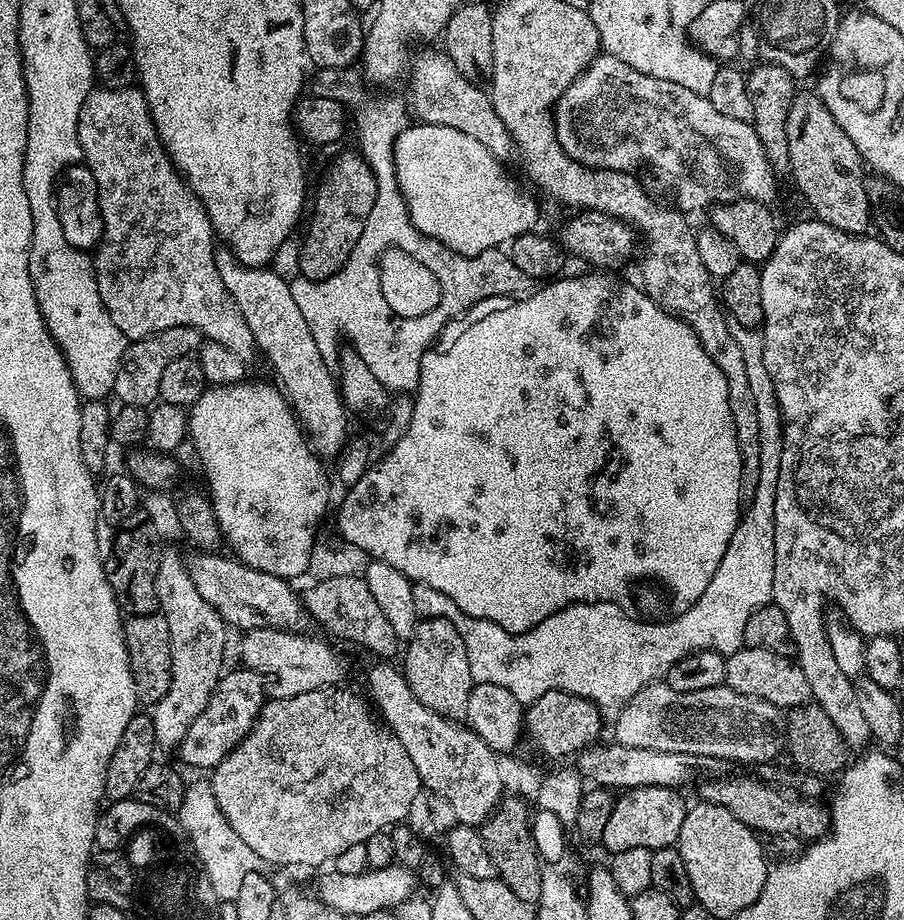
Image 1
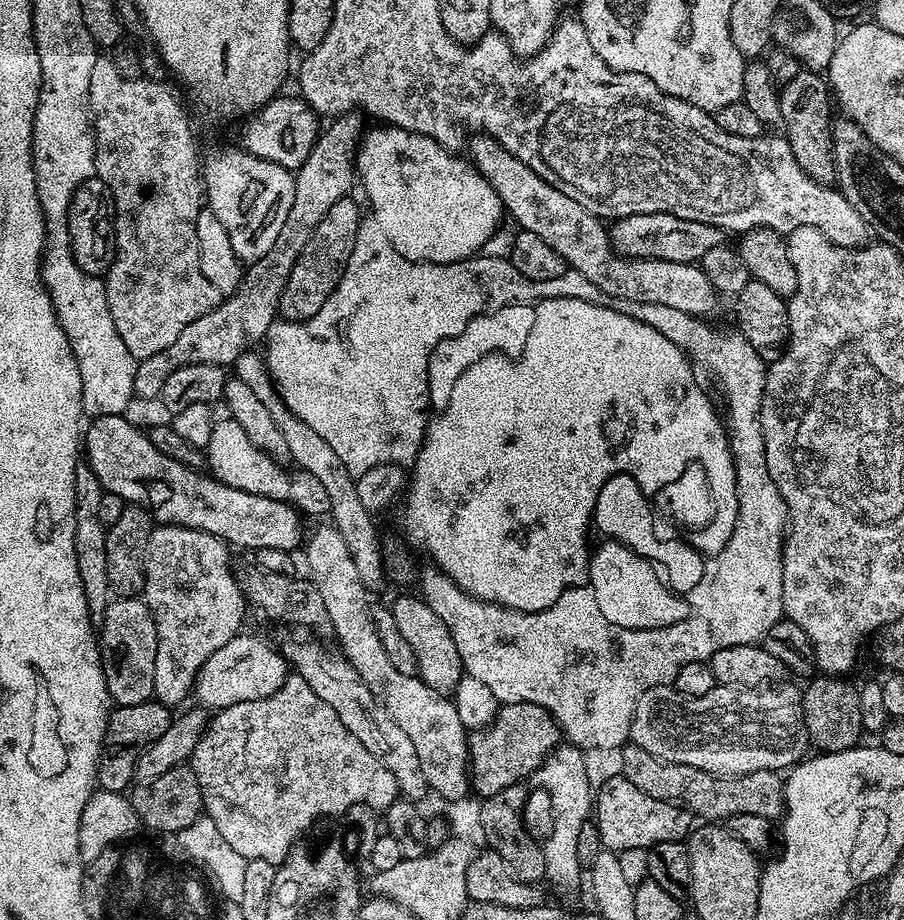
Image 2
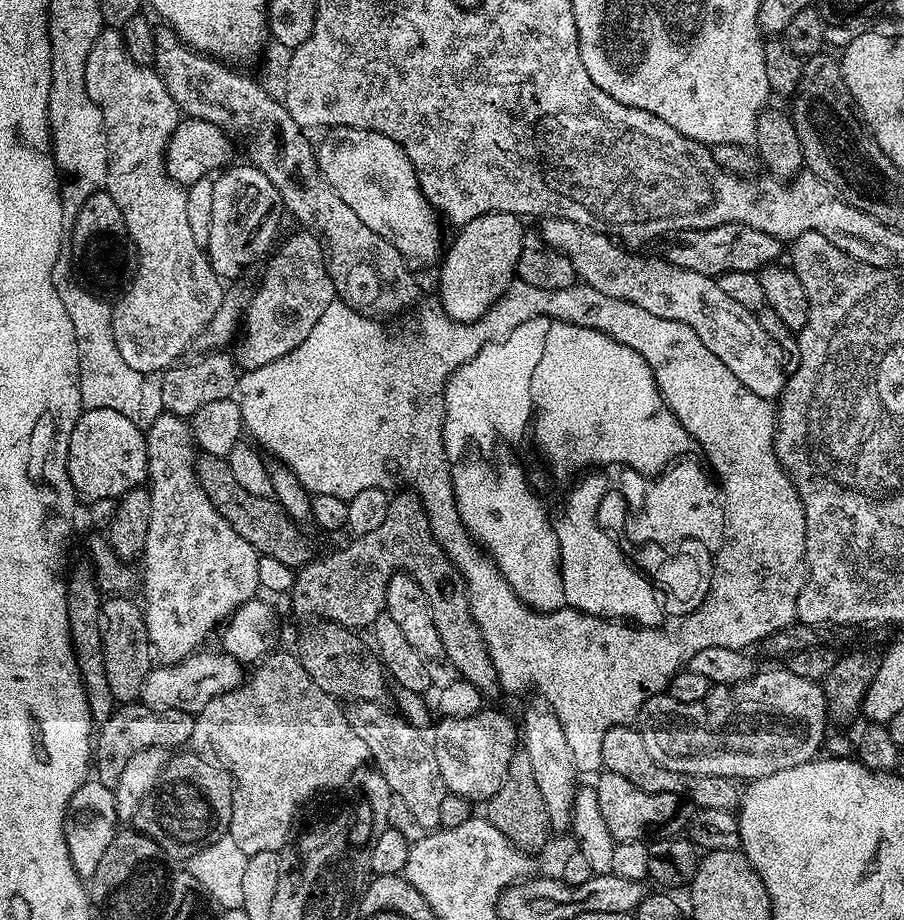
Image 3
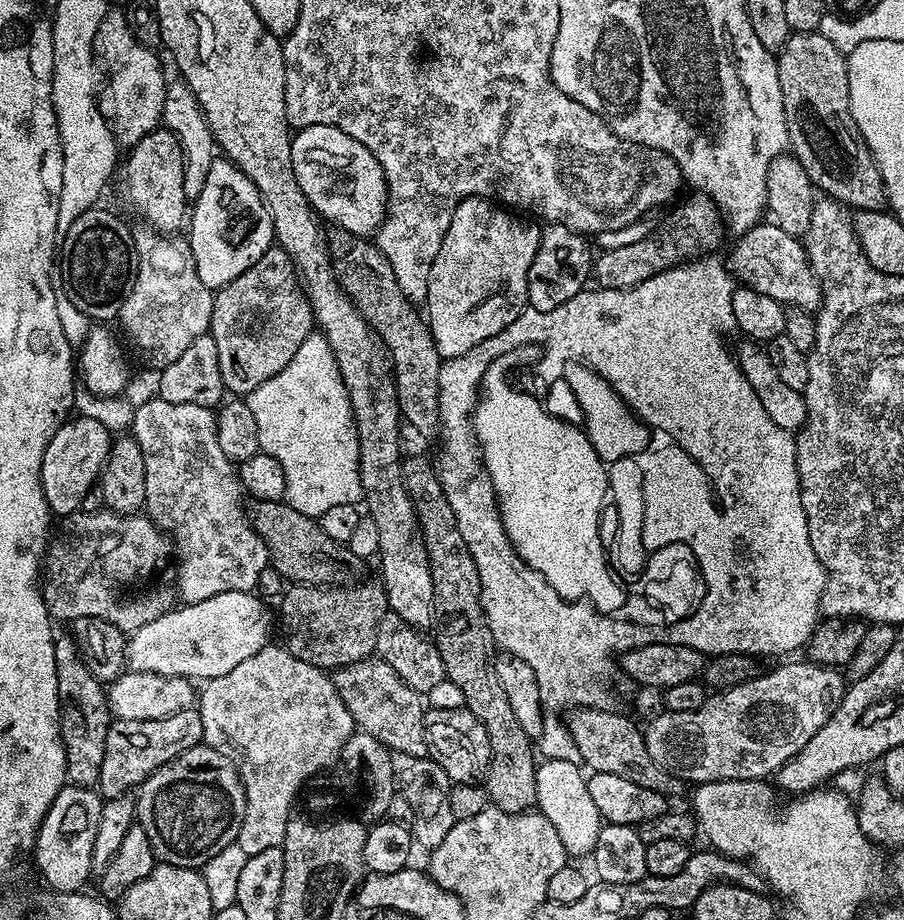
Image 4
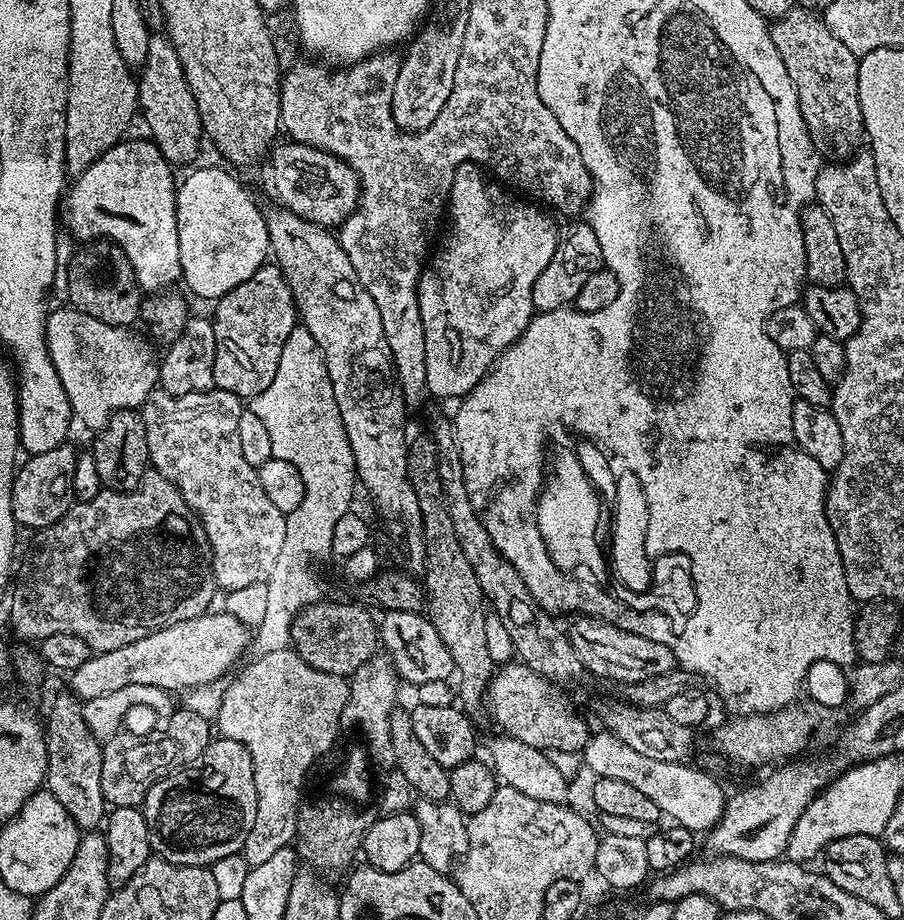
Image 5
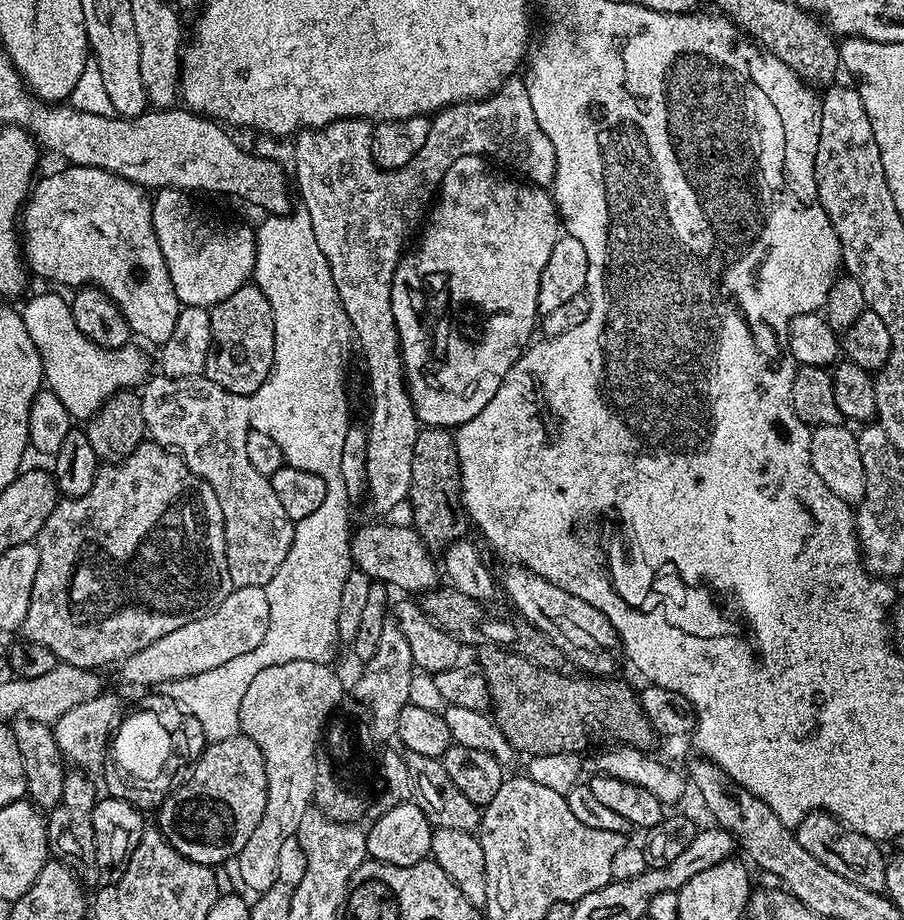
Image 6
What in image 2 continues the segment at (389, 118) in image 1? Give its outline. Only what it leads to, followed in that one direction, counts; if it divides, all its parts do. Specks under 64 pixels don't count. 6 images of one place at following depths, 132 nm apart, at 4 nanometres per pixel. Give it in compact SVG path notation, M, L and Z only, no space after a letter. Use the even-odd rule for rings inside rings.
M371 214L365 215L360 221L358 238L354 242L354 254L350 254L350 262L346 262L346 270L342 274L338 286L330 294L330 298L326 298L322 310L318 310L318 314L314 314L309 320L273 322L268 328L266 363L268 372L272 375L272 380L280 392L280 396L284 399L284 405L299 420L306 422L306 426L310 426L310 430L314 430L314 434L318 434L318 438L322 438L333 448L334 454L338 454L338 458L342 458L342 466L346 466L346 470L350 470L353 476L361 476L375 464L411 466L416 463L416 455L420 452L430 419L430 401L428 398L430 354L443 340L449 340L452 336L462 334L462 330L466 330L466 326L475 316L483 316L485 312L494 308L501 308L507 304L535 305L541 300L549 300L550 298L582 298L586 302L594 302L595 304L609 303L610 298L604 291L598 290L598 286L594 286L594 282L590 282L590 278L582 278L582 274L578 274L578 270L573 268L567 268L562 274L558 274L558 278L533 282L530 278L518 274L518 270L512 265L511 259L504 257L503 260L500 256L484 255L477 254L471 260L459 260L453 264L418 264L414 260L402 258L402 254L398 254L394 250L386 230L382 230L382 226L378 223L376 217Z

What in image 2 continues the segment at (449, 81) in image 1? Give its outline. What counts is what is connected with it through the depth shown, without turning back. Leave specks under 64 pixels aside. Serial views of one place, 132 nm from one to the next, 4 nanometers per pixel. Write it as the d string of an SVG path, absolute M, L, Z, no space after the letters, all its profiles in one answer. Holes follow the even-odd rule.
M476 134L472 140L471 163L476 171L481 172L490 182L490 186L504 203L505 213L520 223L519 227L530 234L538 234L549 246L554 246L558 254L568 263L569 268L578 270L582 278L590 278L598 290L602 290L613 301L629 300L630 302L654 302L658 306L671 306L673 310L682 310L697 318L708 318L716 308L718 293L710 286L706 274L696 264L679 264L678 262L658 262L657 260L632 260L629 256L620 256L608 241L608 228L600 217L590 214L574 198L566 198L550 182L546 182L528 164L522 163L514 154L510 154L497 140L487 134Z

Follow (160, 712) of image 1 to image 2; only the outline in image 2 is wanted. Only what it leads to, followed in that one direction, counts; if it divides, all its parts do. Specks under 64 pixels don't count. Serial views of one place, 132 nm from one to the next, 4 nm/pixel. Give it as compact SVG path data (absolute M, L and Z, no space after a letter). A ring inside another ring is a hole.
M179 524L153 527L148 539L148 550L144 558L144 591L142 599L148 605L158 630L158 654L154 658L154 696L161 704L175 706L193 695L196 675L204 663L230 638L240 631L244 620L246 601L240 583L236 581L234 563L229 545L217 536L202 530L181 528Z

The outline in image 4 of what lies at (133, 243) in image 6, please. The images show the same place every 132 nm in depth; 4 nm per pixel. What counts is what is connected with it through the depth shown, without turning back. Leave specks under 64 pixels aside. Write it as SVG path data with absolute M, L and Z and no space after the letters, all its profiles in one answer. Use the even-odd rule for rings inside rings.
M163 126L146 134L133 148L127 149L128 161L123 161L124 196L149 220L151 227L161 234L172 234L186 220L184 199L184 151L178 138Z

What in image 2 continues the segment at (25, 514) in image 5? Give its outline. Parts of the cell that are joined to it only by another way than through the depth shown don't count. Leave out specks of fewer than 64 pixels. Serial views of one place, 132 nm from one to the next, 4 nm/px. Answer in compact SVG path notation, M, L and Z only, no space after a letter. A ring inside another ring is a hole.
M127 415L123 416L97 416L91 421L92 424L87 425L86 431L82 436L82 452L86 457L86 463L90 466L90 470L94 470L94 474L98 478L98 482L104 488L105 492L116 494L118 498L124 500L125 505L139 506L152 517L157 525L163 526L165 524L179 524L181 528L193 528L194 530L202 530L211 536L217 536L219 540L224 541L229 546L237 544L240 548L253 548L253 553L258 554L261 550L278 550L279 552L286 552L289 554L295 553L305 543L306 540L306 527L300 519L301 513L297 511L293 505L289 504L286 500L271 500L262 494L250 494L246 490L238 490L234 486L226 486L221 480L216 479L211 474L205 474L203 471L195 468L188 468L182 462L174 462L174 458L166 458L166 454L162 454L162 450L158 450L158 446L154 446L154 442L150 442L147 431L135 428L134 425L128 421Z

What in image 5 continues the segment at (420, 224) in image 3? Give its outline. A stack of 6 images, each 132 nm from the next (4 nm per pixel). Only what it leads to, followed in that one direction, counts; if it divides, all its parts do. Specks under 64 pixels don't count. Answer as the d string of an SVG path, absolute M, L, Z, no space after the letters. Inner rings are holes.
M295 142L277 143L271 149L264 168L264 188L279 207L298 214L311 224L339 226L360 203L360 180L345 160L331 156L321 148Z

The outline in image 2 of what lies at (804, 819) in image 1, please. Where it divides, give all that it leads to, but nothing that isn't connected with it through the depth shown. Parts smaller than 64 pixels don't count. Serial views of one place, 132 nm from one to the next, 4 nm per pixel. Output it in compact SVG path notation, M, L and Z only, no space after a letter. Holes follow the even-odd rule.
M631 742L619 749L618 756L619 771L630 782L634 782L642 794L678 804L701 821L726 822L732 816L750 814L772 822L775 816L777 819L783 813L786 788L781 777L770 770L754 770L741 776L715 776L712 772L703 772L694 766L659 760L654 754L642 750L642 746Z

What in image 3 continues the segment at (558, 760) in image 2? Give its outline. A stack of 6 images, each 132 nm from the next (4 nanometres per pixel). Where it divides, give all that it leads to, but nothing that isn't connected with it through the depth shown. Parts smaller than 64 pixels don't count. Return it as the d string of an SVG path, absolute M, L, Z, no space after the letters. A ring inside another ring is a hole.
M541 698L533 699L524 712L524 724L522 720L522 751L530 758L530 767L533 768L534 778L538 781L538 790L542 790L549 825L553 829L567 829L572 823L572 804L576 801L578 773L570 745L566 742L566 734L563 733L554 710L547 701Z

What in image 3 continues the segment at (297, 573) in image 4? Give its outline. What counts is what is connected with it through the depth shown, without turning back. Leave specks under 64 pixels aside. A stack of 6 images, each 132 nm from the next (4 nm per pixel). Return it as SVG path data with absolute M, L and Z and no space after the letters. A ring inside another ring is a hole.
M201 455L196 462L196 476L200 479L202 490L206 490L206 498L214 502L214 510L254 546L265 560L282 562L290 570L299 569L313 559L312 540L303 532L301 525L290 516L272 496L250 494L234 479L227 459L222 456Z

